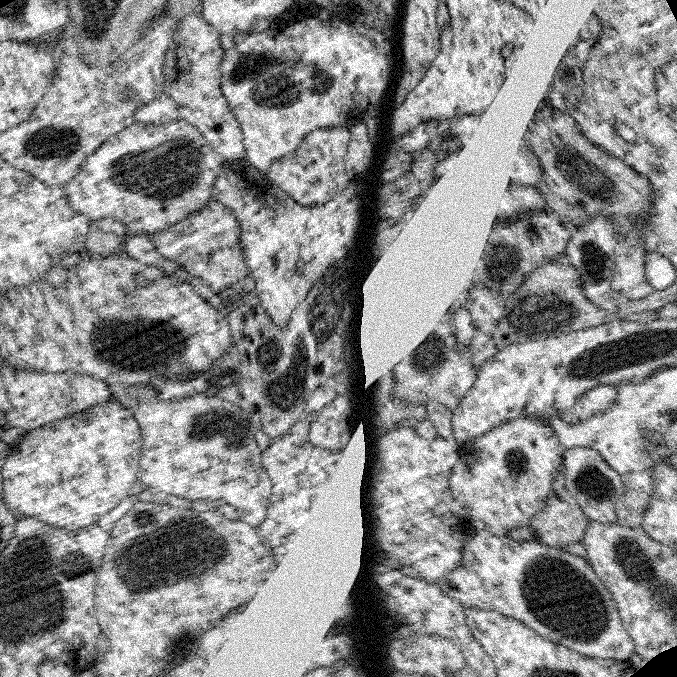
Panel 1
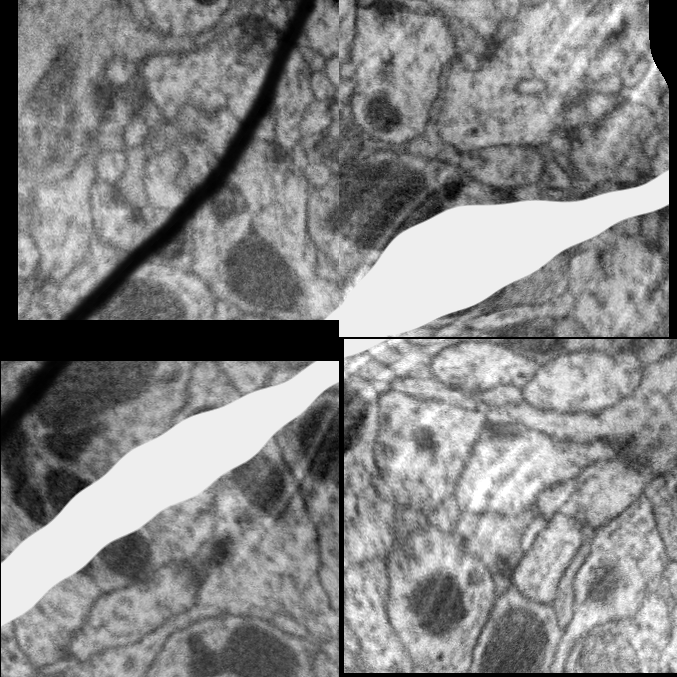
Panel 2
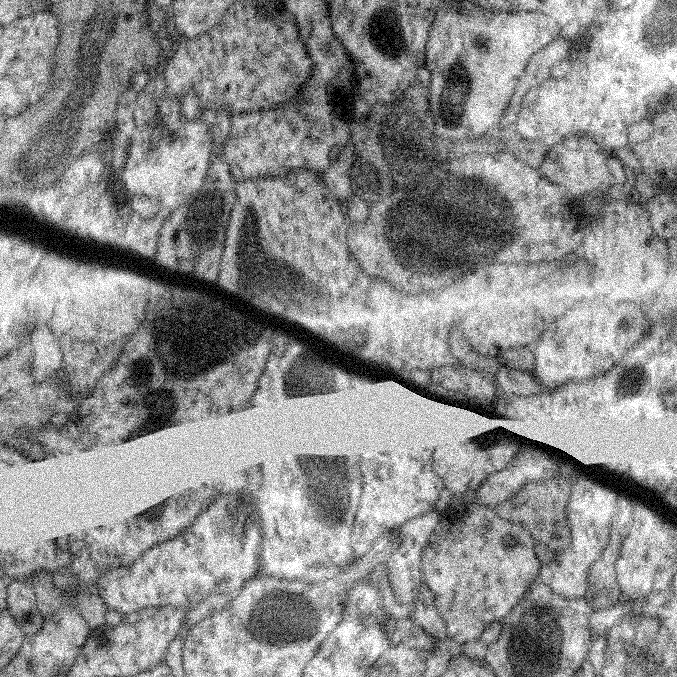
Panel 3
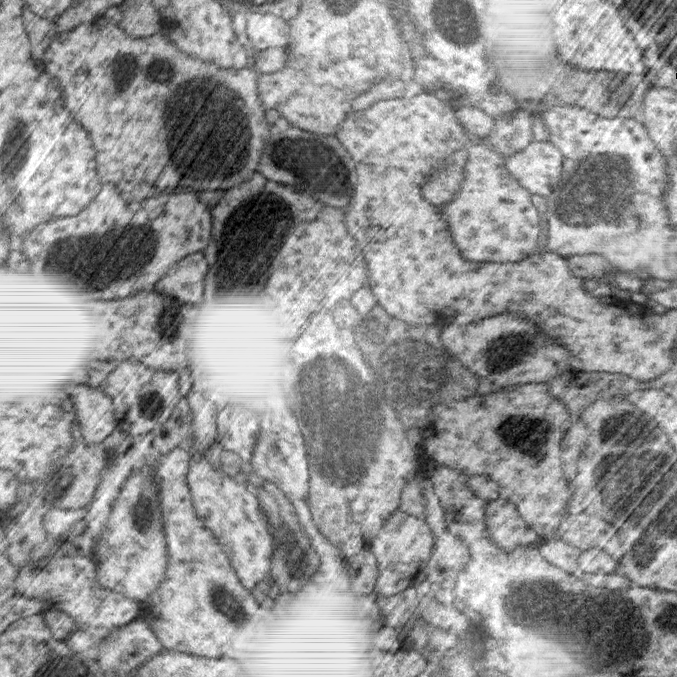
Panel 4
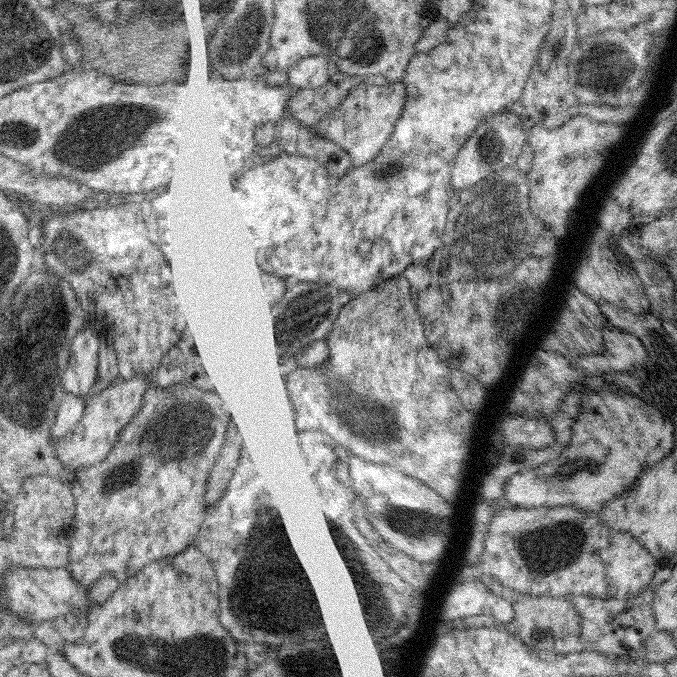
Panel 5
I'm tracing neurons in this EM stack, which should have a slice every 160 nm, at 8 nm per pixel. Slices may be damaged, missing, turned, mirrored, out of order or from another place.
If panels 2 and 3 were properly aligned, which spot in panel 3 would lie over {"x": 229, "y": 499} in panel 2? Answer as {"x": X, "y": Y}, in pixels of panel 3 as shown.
{"x": 276, "y": 394}

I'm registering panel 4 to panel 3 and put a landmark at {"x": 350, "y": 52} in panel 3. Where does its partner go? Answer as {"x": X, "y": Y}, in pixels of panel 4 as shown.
{"x": 492, "y": 310}

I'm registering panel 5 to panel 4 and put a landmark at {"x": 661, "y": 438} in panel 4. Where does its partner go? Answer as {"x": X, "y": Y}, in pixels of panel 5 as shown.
{"x": 622, "y": 36}

